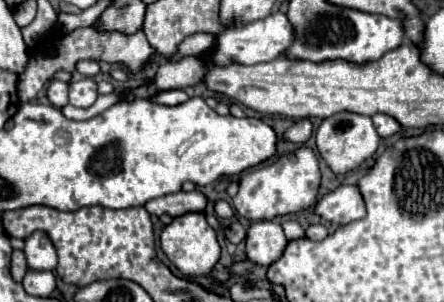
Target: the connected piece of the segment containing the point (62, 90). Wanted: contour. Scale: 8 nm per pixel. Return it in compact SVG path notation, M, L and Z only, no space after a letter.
M52 79L48 83L48 101L54 105L54 107L64 107L68 105L68 83L64 81L58 81L58 79Z

